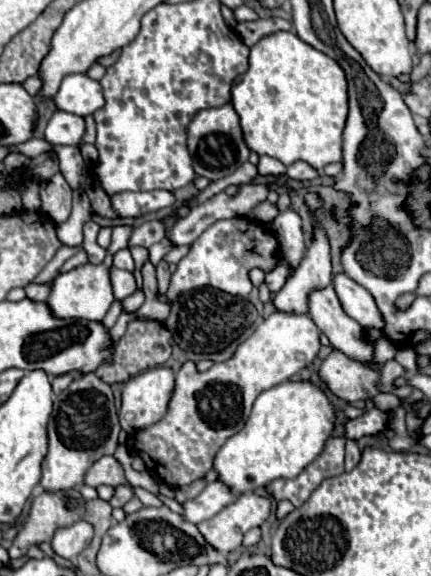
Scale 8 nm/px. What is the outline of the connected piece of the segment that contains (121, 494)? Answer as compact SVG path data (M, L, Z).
M119 485L119 487L115 489L113 499L111 499L109 503L111 503L111 507L123 507L131 497L133 497L133 489L127 487L127 485Z

